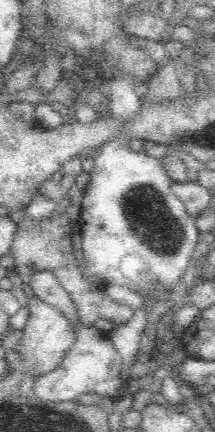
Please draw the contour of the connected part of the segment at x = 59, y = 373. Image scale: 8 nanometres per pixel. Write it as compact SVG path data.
M38 271L38 273L34 273L32 279L30 279L30 285L32 285L34 295L44 305L50 305L50 307L58 309L64 315L64 319L68 323L72 323L72 327L78 327L74 347L70 347L70 351L68 351L66 359L62 361L62 365L58 365L54 371L50 371L46 375L38 375L36 377L36 383L34 383L34 389L32 389L32 397L48 401L48 403L76 401L84 393L96 393L98 397L112 397L114 399L118 395L120 385L122 385L120 383L122 359L120 359L118 349L110 341L110 333L98 331L96 327L80 327L78 309L72 303L68 291L62 287L58 277L54 275L54 271Z

